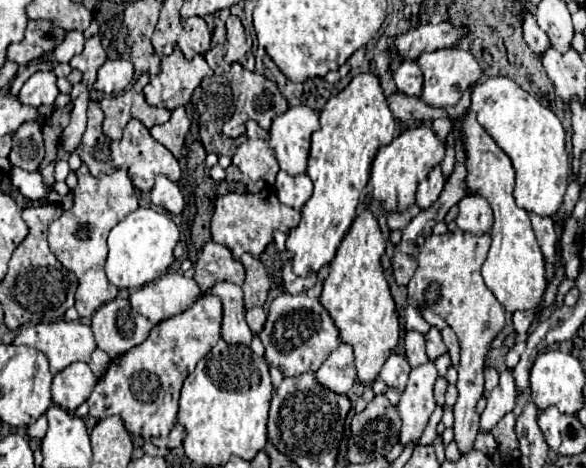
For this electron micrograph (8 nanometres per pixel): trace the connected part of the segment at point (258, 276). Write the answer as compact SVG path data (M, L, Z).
M241 255L241 263L247 271L247 279L243 283L243 293L245 293L245 307L263 307L271 281L267 277L267 271L263 267L263 263L253 257L253 255Z

